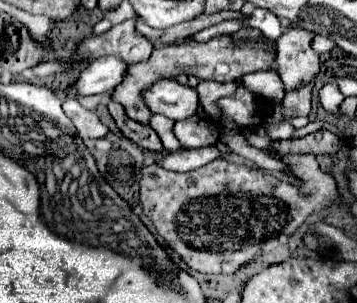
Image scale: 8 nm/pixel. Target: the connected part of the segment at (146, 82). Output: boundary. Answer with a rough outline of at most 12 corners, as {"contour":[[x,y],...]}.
{"contour":[[270,41],[172,43],[128,67],[112,99],[150,125],[144,93],[160,79],[236,81],[270,69]]}

